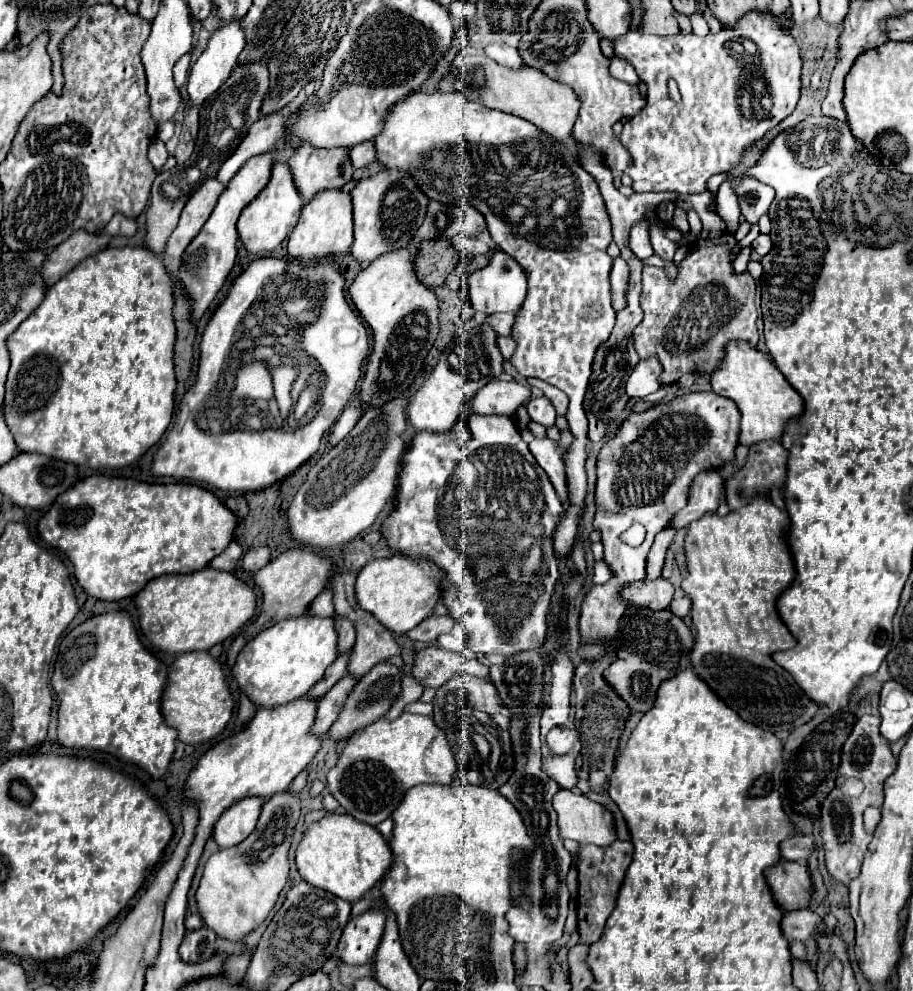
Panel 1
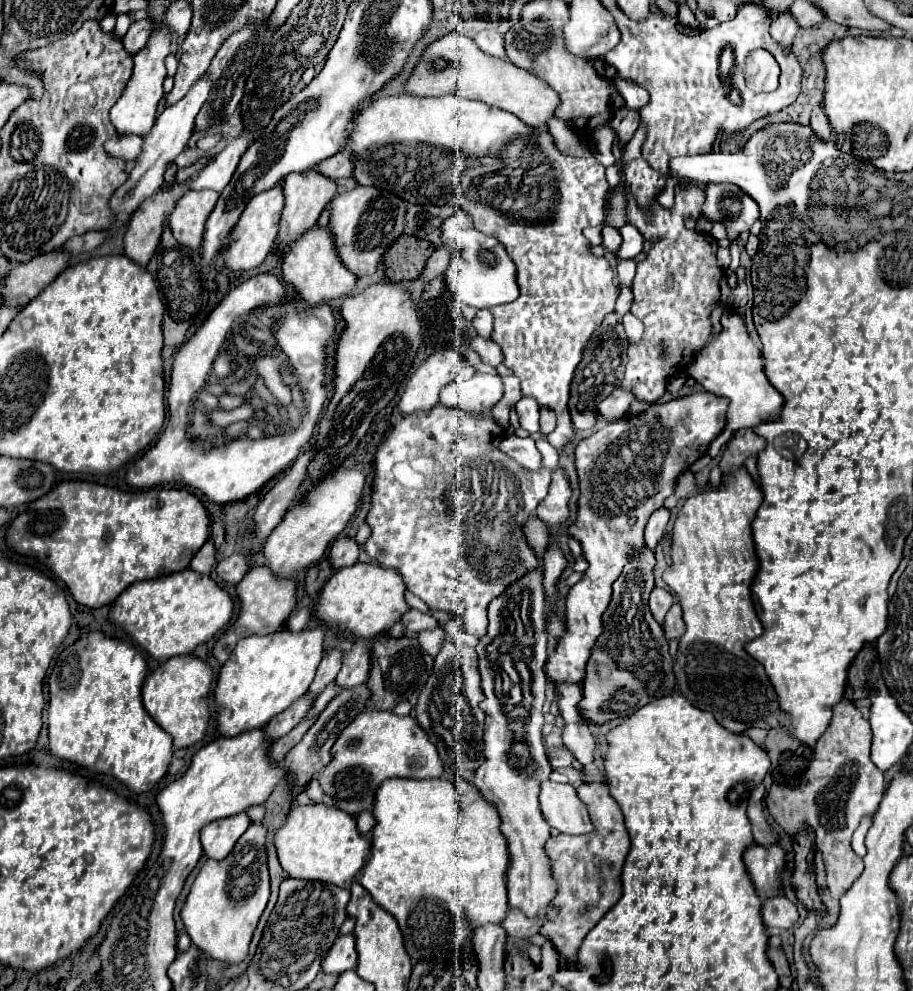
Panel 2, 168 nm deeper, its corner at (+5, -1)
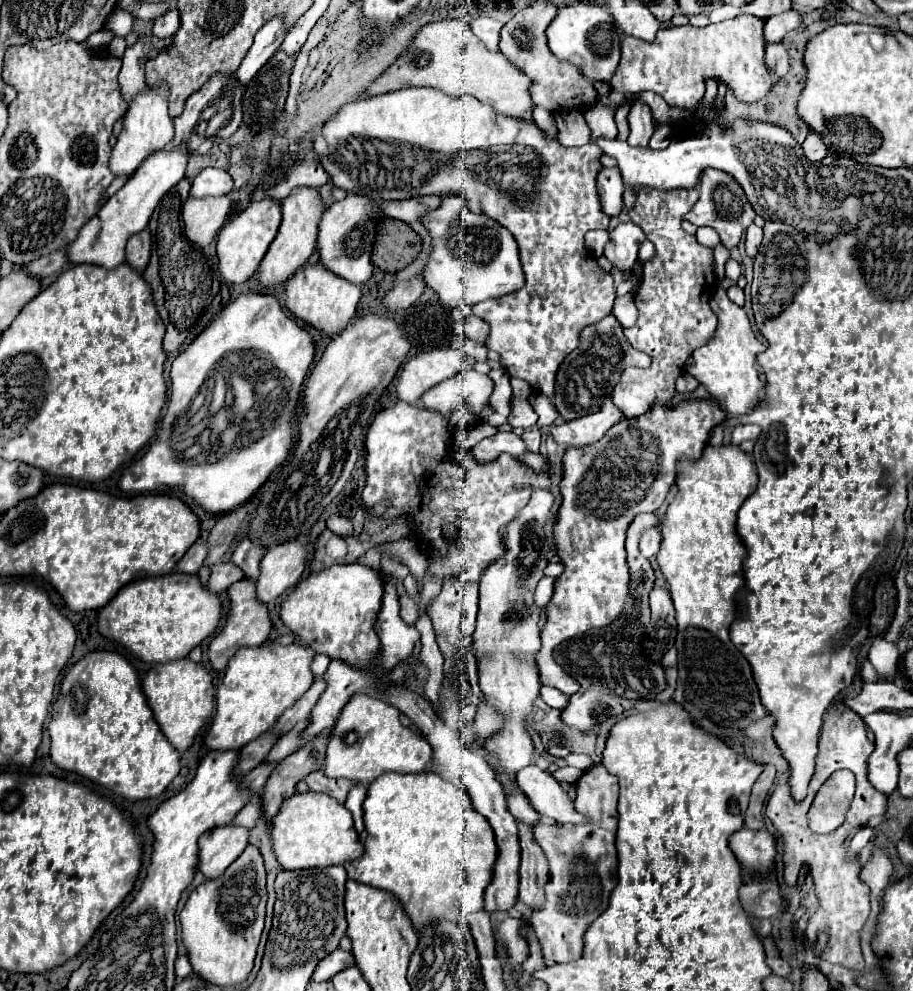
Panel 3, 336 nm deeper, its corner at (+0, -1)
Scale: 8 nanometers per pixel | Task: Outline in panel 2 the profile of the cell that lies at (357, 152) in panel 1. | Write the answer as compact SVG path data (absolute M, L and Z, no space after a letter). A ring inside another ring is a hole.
M340 151L334 157L328 157L320 165L316 165L316 171L332 181L336 181L340 177L350 177L352 175L352 153Z

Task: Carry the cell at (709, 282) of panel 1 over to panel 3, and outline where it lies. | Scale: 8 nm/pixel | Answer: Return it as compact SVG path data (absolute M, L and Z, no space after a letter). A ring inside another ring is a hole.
M643 187L637 195L635 205L627 211L631 221L637 223L645 231L647 239L655 245L655 257L645 263L645 275L641 275L641 285L637 293L633 295L635 305L639 309L639 319L633 327L625 329L625 337L629 339L631 347L651 355L651 367L649 369L627 367L611 395L615 405L623 411L625 417L639 417L647 413L651 405L667 403L675 395L675 379L683 373L691 349L706 344L716 331L718 319L709 306L713 293L707 293L717 285L717 279L713 273L713 249L699 245L695 235L685 233L681 226L682 214L690 211L698 198L699 193L695 187L693 189L669 189L669 191Z

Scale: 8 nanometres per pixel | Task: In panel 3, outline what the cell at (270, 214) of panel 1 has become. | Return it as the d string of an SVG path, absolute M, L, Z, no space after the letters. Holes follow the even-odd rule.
M253 199L233 221L229 221L217 237L217 257L219 271L227 283L243 283L255 275L261 259L265 257L271 241L275 239L281 225L281 205L279 201Z

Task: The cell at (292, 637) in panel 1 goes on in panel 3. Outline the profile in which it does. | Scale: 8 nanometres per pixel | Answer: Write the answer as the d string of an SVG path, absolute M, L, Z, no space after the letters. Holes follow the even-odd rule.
M267 641L259 647L239 649L231 657L217 685L217 709L205 737L207 747L219 751L237 751L261 733L269 731L279 715L311 687L315 679L311 671L313 657L315 651L301 643L281 645L277 641Z

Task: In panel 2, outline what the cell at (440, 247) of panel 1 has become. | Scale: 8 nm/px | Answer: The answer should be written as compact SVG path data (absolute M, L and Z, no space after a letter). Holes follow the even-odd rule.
M404 233L382 255L386 277L390 281L414 281L416 277L420 277L424 263L432 251L434 245L430 241Z

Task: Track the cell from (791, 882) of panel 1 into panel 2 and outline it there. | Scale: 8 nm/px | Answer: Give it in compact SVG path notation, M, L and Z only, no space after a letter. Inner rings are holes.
M752 843L744 851L744 863L748 863L748 875L762 899L782 893L780 873L784 869L784 849L780 845Z

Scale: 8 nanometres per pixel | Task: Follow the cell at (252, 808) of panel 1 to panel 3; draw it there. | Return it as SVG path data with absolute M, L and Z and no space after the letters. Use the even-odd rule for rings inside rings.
M237 825L215 827L199 839L199 869L207 879L219 877L249 845L249 829Z

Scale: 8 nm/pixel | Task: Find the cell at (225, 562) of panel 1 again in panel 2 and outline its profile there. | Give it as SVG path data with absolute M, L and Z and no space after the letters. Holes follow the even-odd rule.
M206 541L206 543L198 549L198 553L192 557L190 569L198 571L198 573L210 573L214 565L216 565L216 549L214 549L212 541Z

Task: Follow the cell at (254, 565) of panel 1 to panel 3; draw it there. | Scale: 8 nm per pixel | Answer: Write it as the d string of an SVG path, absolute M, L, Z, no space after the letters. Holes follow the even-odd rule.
M231 561L217 563L217 565L211 565L211 577L209 577L207 587L211 591L219 593L219 591L225 591L235 581L241 581L243 577L245 577L245 573L235 563L231 563Z

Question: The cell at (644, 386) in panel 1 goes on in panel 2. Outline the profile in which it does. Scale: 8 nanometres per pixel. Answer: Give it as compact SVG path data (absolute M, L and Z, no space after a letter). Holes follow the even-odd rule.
M614 389L602 403L598 403L598 415L602 415L608 421L616 421L622 419L630 407L630 403L634 401L634 397L628 397L628 393L624 389Z

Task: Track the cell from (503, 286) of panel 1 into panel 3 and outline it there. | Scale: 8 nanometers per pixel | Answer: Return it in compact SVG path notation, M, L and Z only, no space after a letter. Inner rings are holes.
M445 195L441 207L423 217L423 225L433 237L433 253L423 279L443 303L451 307L477 305L523 287L525 275L513 235L491 217L471 213L461 195Z

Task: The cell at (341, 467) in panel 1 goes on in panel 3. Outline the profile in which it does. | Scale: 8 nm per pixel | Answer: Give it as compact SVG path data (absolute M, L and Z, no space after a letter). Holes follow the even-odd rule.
M285 541L269 549L261 561L261 575L257 579L257 595L263 603L277 599L287 589L295 587L311 561L313 553L305 541Z

